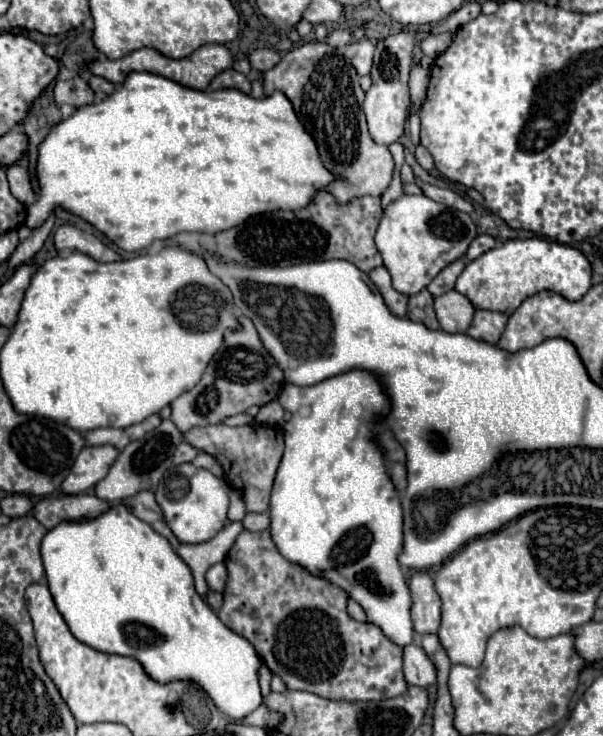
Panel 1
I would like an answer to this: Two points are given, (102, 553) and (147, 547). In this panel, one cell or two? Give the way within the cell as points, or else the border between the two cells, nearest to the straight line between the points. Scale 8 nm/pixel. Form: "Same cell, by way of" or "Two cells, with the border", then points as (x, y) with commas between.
Same cell, by way of (125, 550)

